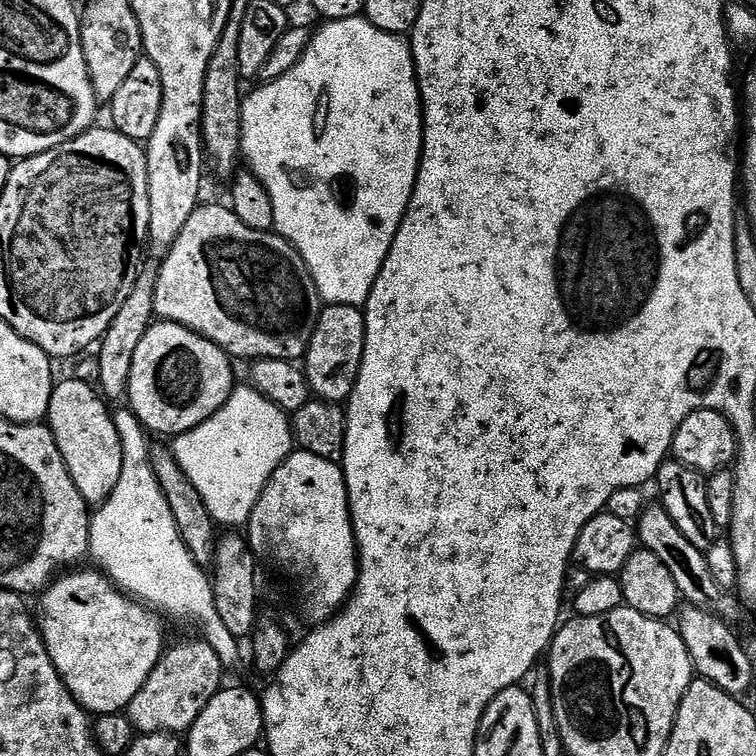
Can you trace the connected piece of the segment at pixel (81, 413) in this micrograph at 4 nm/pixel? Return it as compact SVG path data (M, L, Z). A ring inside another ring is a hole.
M57 383L53 387L46 417L66 464L75 465L76 454L82 463L82 472L78 474L80 495L94 506L105 502L111 496L126 465L123 437L117 425L116 428L112 425L112 416L107 404L100 398L98 388L93 383Z

